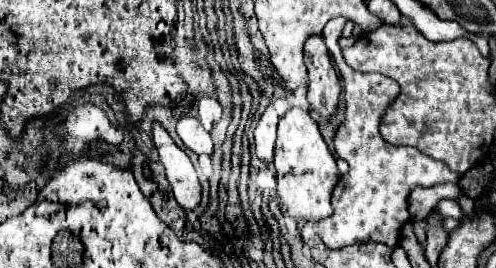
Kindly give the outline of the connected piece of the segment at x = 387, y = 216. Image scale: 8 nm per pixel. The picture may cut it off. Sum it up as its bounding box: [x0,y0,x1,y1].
[317,18,459,248]

